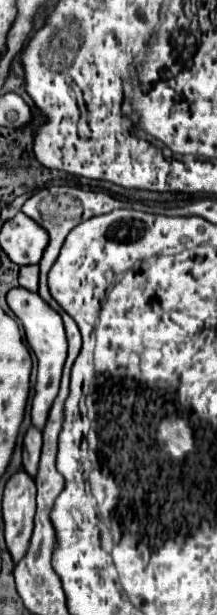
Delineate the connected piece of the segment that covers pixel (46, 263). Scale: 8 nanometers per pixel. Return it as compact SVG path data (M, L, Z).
M53 185L53 187L45 187L41 191L37 191L33 197L27 199L27 203L23 205L23 213L29 215L35 223L39 223L43 229L47 229L49 233L49 245L43 253L43 259L39 261L39 267L41 267L41 281L39 281L39 295L53 307L53 297L49 295L49 289L47 289L47 273L49 269L53 267L55 259L59 257L59 251L61 251L61 245L65 241L65 237L69 235L71 229L75 229L81 221L85 219L91 219L95 215L101 215L101 213L109 213L113 209L121 209L125 207L123 201L117 201L113 199L109 193L103 193L103 191L85 191L81 187L67 187L67 185Z

